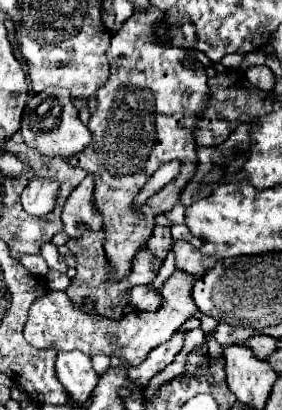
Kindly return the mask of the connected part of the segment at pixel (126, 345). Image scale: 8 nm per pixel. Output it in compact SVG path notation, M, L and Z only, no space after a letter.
M175 270L159 290L161 306L155 312L129 312L121 320L109 320L95 314L95 306L85 302L83 306L75 306L73 300L59 290L47 290L41 298L37 298L29 308L29 318L25 324L25 338L35 348L55 346L57 350L81 350L87 356L95 354L119 354L127 364L139 366L147 354L167 342L175 330L181 328L183 322L195 316L197 306L191 298L195 284L195 276L183 270Z

